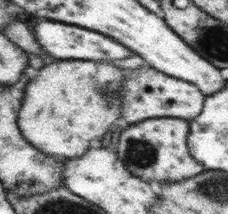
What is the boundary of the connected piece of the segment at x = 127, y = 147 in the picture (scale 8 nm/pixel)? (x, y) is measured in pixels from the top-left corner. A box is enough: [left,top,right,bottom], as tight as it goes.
[116,118,205,181]

